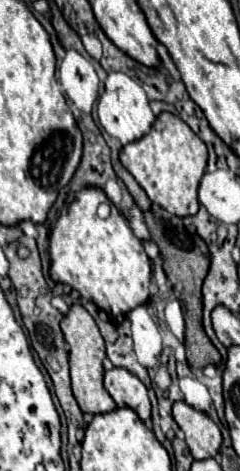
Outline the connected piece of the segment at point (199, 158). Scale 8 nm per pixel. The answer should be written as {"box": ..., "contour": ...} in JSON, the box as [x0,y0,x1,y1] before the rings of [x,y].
{"box":[121,112,207,216],"contour":[[[161,112],[149,134],[145,134],[141,140],[135,140],[135,142],[123,146],[121,164],[141,184],[141,188],[147,192],[149,200],[159,204],[161,208],[165,208],[169,214],[175,214],[175,216],[193,216],[193,214],[197,214],[197,210],[199,210],[197,188],[199,188],[199,180],[201,180],[201,176],[205,172],[205,166],[207,166],[207,146],[179,116],[175,116],[171,112]]]}

